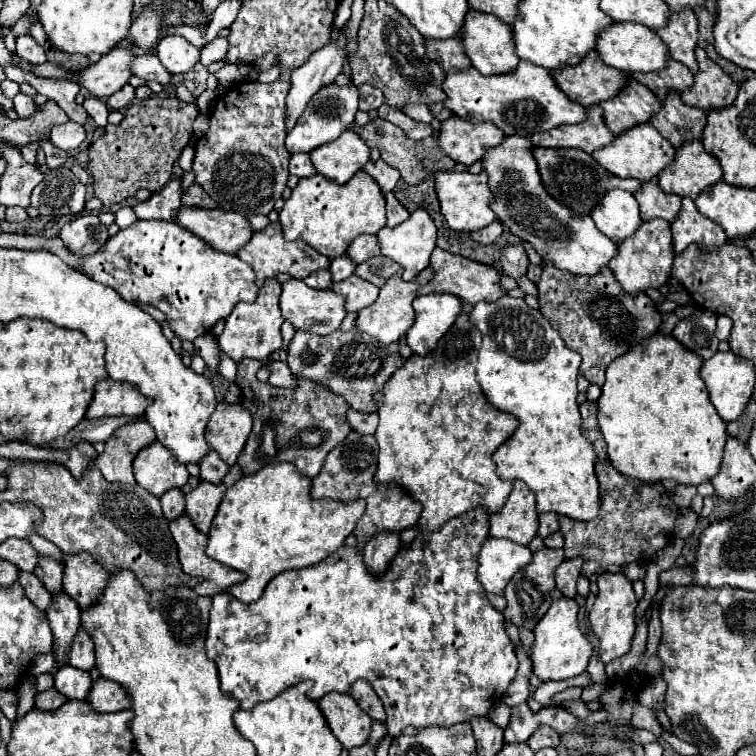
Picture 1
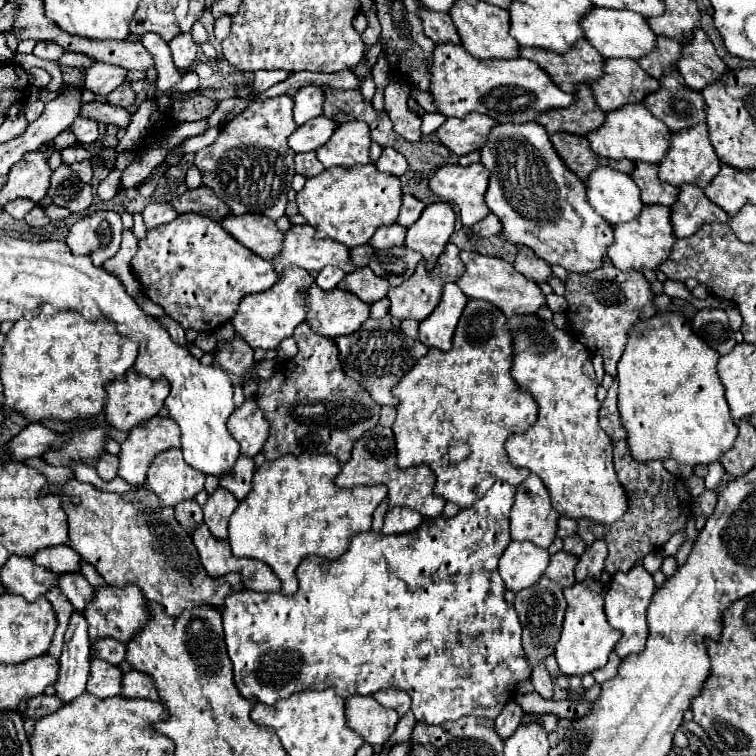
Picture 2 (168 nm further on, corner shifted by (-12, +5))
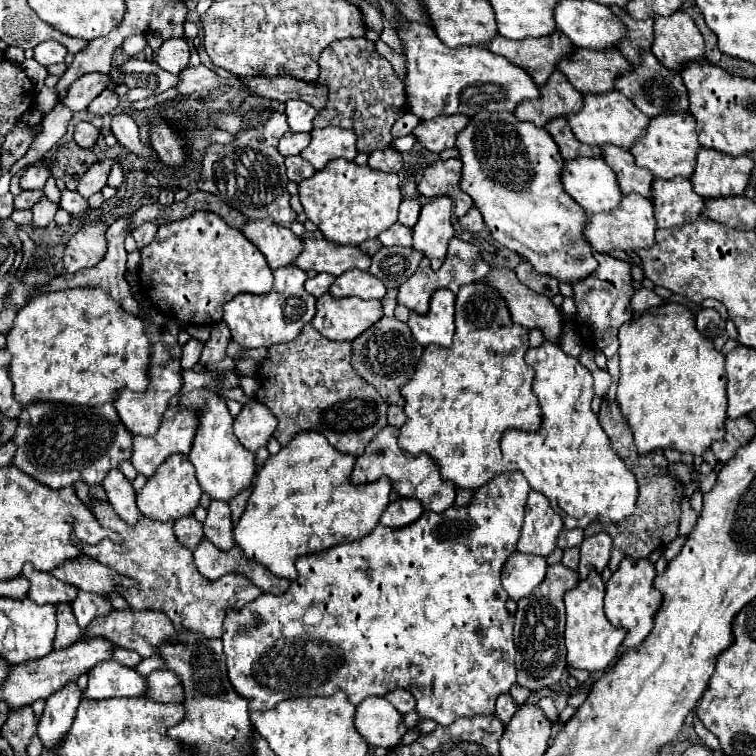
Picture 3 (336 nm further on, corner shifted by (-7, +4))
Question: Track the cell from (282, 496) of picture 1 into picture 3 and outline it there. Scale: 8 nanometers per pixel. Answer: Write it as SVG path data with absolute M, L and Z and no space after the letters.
M303 431L303 435L295 435L295 439L291 439L287 447L281 447L277 455L271 455L261 467L261 471L257 473L247 507L233 529L235 545L243 549L243 555L247 559L255 559L263 567L267 567L273 575L295 581L297 557L307 553L321 552L333 545L355 541L359 537L369 535L379 523L381 511L389 505L391 481L387 477L381 477L375 483L351 485L349 475L351 475L353 463L355 463L355 457L335 451L327 443L327 439L323 439L319 433Z

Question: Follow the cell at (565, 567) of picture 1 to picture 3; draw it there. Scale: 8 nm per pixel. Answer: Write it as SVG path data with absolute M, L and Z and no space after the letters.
M601 531L581 543L581 561L577 567L577 573L581 579L589 575L589 571L601 573L611 557L611 537Z

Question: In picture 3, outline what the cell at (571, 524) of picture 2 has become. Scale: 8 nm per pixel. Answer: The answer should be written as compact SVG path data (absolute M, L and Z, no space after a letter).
M563 529L559 539L557 539L557 547L559 549L579 547L581 543L583 543L583 529Z

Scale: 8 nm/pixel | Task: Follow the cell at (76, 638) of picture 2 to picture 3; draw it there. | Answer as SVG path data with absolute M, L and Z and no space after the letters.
M75 681L67 683L65 687L51 693L51 697L47 697L45 711L39 719L37 729L37 735L47 749L59 745L59 741L67 735L79 701L81 701L81 689L77 687Z

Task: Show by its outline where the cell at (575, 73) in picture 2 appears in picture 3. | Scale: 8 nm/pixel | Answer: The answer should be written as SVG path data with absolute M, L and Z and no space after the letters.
M561 31L549 35L547 39L523 39L523 43L511 43L509 39L495 39L489 51L503 55L511 63L523 67L537 87L543 87L553 71L557 71L557 63L573 53L573 43Z

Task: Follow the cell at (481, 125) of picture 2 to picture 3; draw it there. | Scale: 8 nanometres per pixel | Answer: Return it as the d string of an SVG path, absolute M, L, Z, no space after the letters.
M443 115L439 119L421 121L419 127L415 127L413 135L425 149L441 153L445 149L455 147L455 139L467 127L467 123L469 119L463 115L449 115L449 117Z

